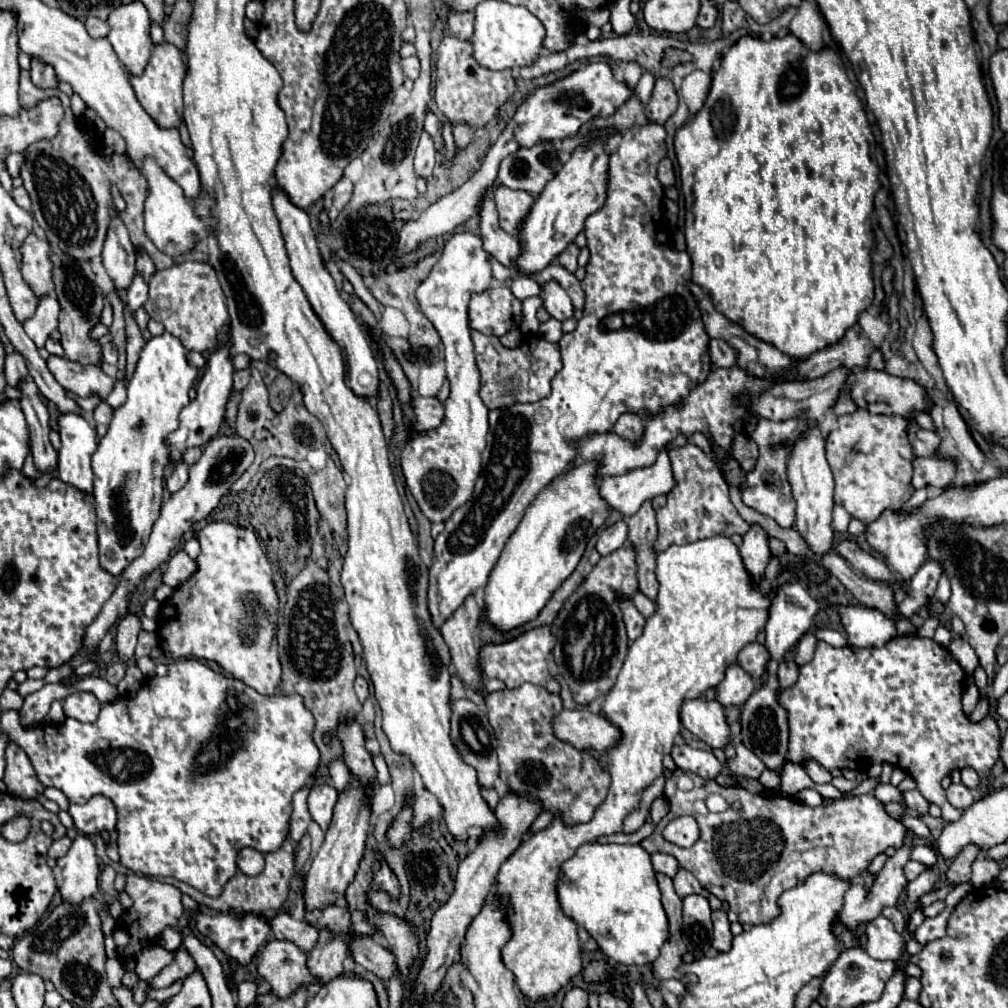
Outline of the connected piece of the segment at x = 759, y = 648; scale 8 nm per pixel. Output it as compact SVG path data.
M753 641L753 643L749 643L749 645L739 653L737 663L739 663L745 671L749 671L755 681L759 681L759 677L765 673L765 667L767 667L767 663L769 663L769 651L767 651L765 645Z

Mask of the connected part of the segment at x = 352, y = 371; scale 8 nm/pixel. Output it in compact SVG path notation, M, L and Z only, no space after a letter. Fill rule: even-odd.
M277 187L273 191L273 207L275 207L275 215L281 223L281 233L283 233L283 239L285 239L287 255L291 259L293 275L299 281L299 285L303 287L313 311L317 313L317 317L323 323L325 331L331 335L331 339L341 349L341 357L343 357L343 363L345 363L345 383L347 383L347 387L359 397L367 397L367 399L377 397L379 395L379 365L377 365L375 353L371 349L371 341L369 341L367 333L363 331L361 323L357 321L357 317L353 315L353 311L349 309L349 305L345 303L345 299L341 297L341 291L337 289L331 273L323 265L321 251L317 247L317 237L315 237L315 233L309 225L307 213L303 209L295 207L287 199L287 195Z

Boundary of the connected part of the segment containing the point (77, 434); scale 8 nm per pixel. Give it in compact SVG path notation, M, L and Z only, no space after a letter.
M59 413L57 417L59 423L59 435L61 435L61 451L59 451L59 479L63 479L65 483L75 485L81 491L91 493L93 491L93 471L91 471L91 457L97 451L97 433L93 429L93 425L77 415L77 413Z

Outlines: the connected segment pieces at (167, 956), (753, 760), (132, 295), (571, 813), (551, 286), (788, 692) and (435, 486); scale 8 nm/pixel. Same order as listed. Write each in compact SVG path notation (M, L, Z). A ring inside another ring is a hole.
M153 945L153 947L145 947L145 951L141 951L141 955L137 957L137 967L135 973L139 975L139 979L143 981L151 981L165 965L169 965L173 961L173 953Z
M737 745L737 757L725 761L725 771L731 775L745 775L757 779L765 771L765 763L753 755L745 745Z
M137 273L137 275L133 277L131 287L129 287L127 303L129 303L131 311L135 311L135 309L143 307L143 303L145 303L145 301L147 301L147 283L145 283L145 279Z
M525 683L517 689L503 689L497 693L489 693L485 697L485 701L487 701L489 723L491 723L495 739L497 739L497 755L499 755L499 765L501 765L499 777L509 785L509 789L515 793L523 793L531 799L541 799L543 809L549 809L555 815L561 815L567 825L591 821L597 805L601 805L605 795L607 795L611 777L599 767L599 761L597 761L599 753L579 751L573 745L563 743L553 735L551 719L557 713L561 713L561 709L563 709L561 697L551 695L545 687Z
M549 281L541 287L541 299L543 299L543 307L547 309L547 313L559 321L565 321L569 317L573 317L573 305L569 295L565 293L565 289L557 283L557 281Z
M917 633L897 635L883 647L841 647L835 649L823 641L817 643L815 655L809 663L799 667L799 679L793 687L781 691L779 703L787 709L789 725L789 759L801 763L815 759L825 769L853 769L869 771L873 763L893 763L909 771L921 795L941 807L945 821L961 819L963 811L954 808L941 787L943 777L951 775L955 767L973 767L981 779L987 779L995 761L999 759L1001 735L997 723L987 715L981 723L971 723L961 711L961 693L965 671L953 655L937 645L933 639Z
M455 233L447 241L439 263L417 287L421 311L433 323L443 341L447 377L451 381L451 395L445 401L443 423L433 431L417 433L417 437L409 441L401 453L401 467L407 487L431 523L447 521L451 513L471 497L475 479L481 471L481 453L485 449L485 435L489 429L489 409L479 397L479 371L473 353L467 307L471 295L485 291L491 281L489 255L483 251L481 239L473 233Z

